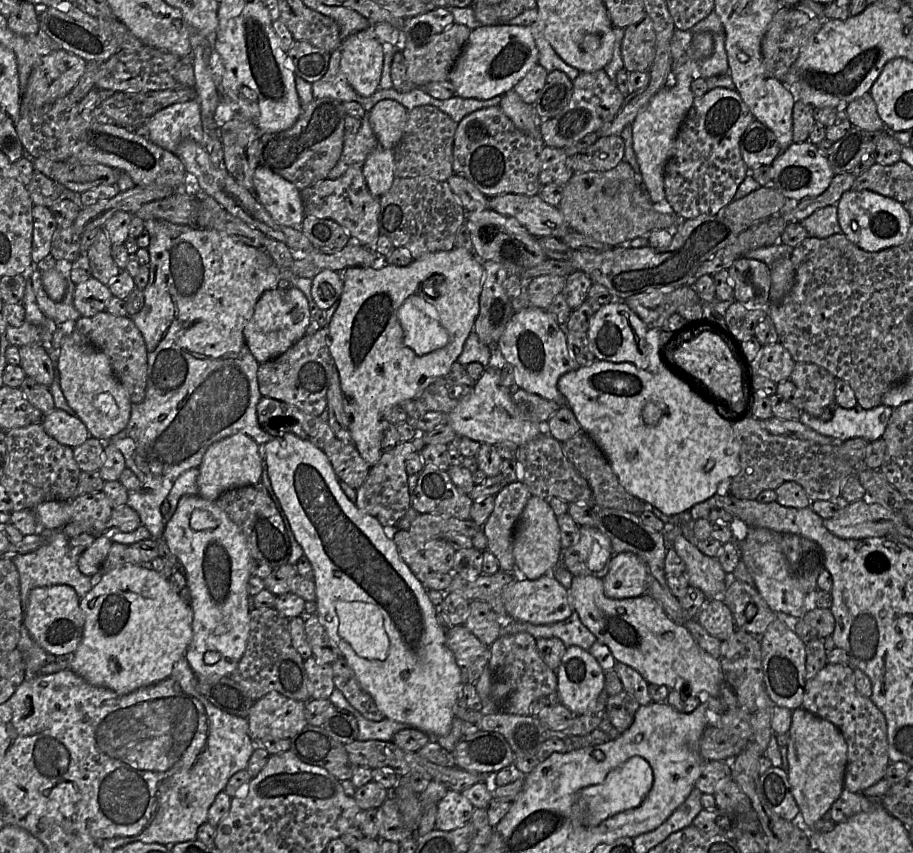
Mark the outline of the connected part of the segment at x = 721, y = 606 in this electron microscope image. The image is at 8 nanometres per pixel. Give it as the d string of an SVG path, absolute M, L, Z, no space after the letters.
M708 600L697 614L696 619L710 635L720 641L730 638L736 630L733 614L721 600Z

